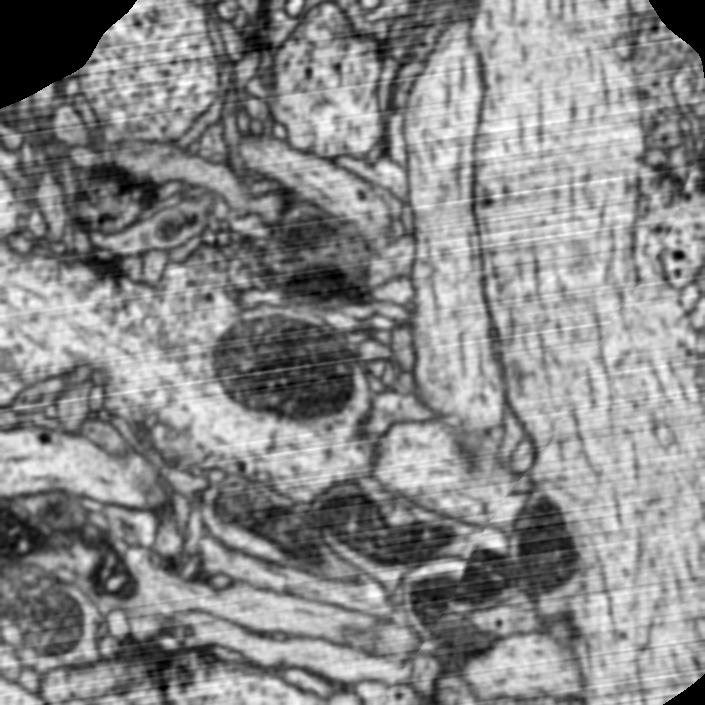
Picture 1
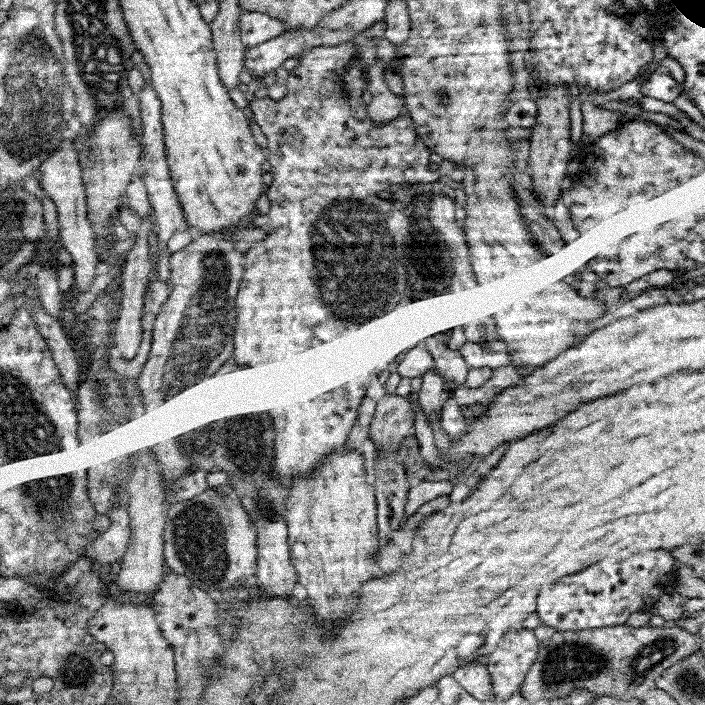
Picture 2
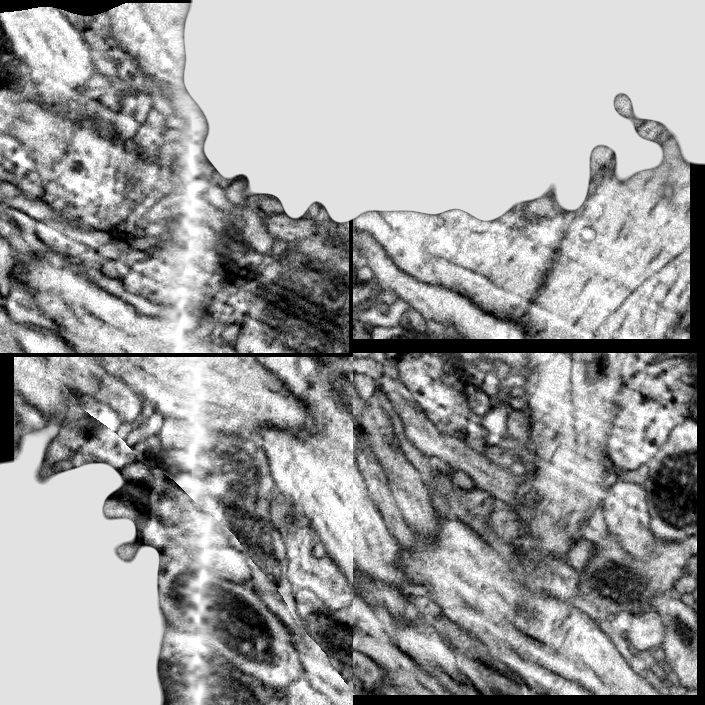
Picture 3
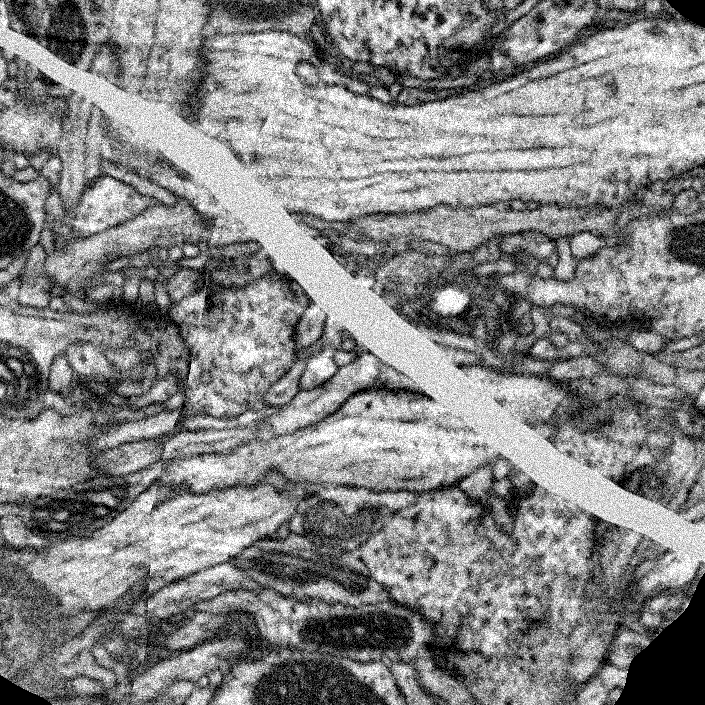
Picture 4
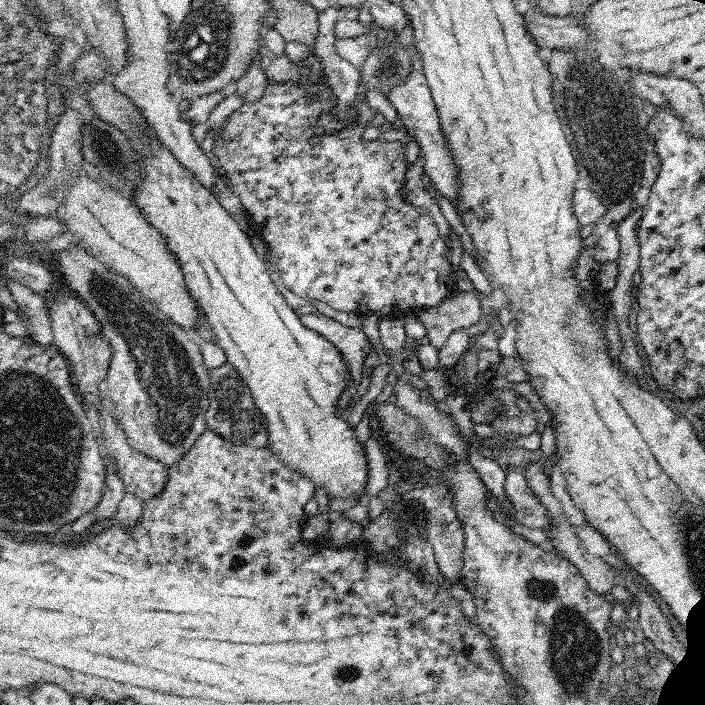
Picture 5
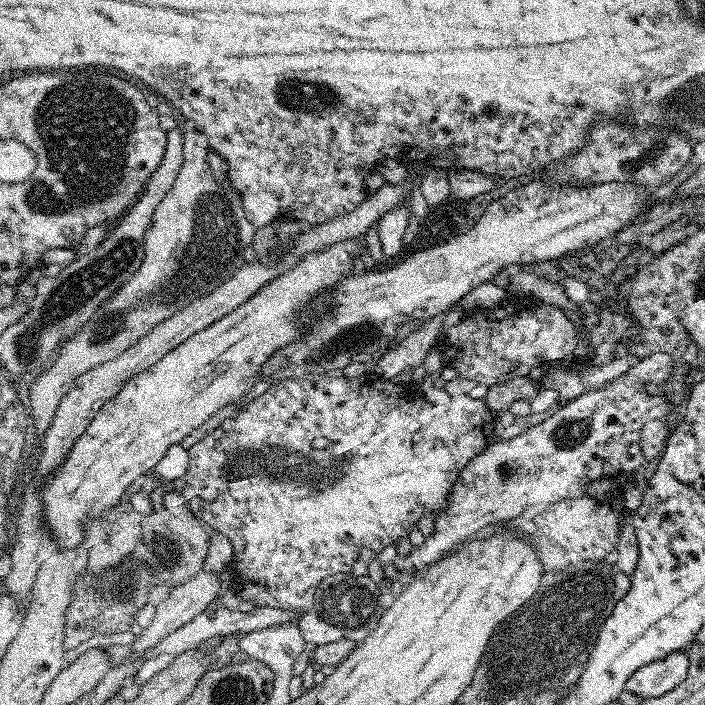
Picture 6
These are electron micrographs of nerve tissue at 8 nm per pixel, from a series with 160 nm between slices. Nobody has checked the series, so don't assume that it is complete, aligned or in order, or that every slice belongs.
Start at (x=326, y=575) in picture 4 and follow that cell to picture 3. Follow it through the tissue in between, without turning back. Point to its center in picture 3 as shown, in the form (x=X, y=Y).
(x=225, y=560)

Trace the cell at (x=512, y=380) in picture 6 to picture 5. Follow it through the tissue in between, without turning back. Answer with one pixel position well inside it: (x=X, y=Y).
(x=463, y=311)

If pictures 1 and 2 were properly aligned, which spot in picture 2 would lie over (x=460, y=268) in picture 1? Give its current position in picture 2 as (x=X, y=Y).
(x=519, y=423)

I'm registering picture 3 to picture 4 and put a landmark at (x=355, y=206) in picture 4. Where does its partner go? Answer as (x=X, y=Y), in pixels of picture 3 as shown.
(x=404, y=257)

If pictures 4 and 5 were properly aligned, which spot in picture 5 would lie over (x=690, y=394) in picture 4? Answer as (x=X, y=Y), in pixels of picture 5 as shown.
(x=427, y=678)

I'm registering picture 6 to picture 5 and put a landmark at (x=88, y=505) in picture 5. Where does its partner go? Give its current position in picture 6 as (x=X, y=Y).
(x=163, y=108)

